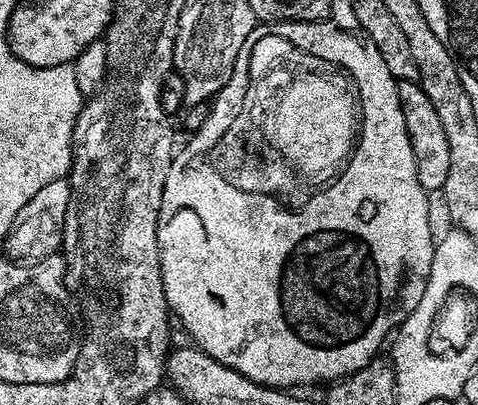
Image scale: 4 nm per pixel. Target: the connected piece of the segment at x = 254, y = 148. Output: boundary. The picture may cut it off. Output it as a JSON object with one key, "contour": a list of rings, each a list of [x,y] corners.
{"contour":[[[317,21],[317,22],[314,22],[314,23],[265,23],[265,22],[261,22],[261,23],[260,23],[260,24],[259,24],[259,25],[257,25],[257,27],[255,27],[255,29],[254,29],[254,30],[252,30],[252,32],[251,32],[251,33],[250,33],[250,37],[246,37],[246,45],[242,45],[242,49],[241,49],[241,50],[240,50],[240,52],[239,52],[239,53],[238,53],[238,61],[237,61],[237,62],[236,62],[236,64],[235,64],[235,65],[234,65],[234,73],[233,73],[233,74],[232,74],[232,76],[231,76],[231,77],[230,77],[230,81],[226,81],[226,85],[225,85],[225,86],[224,86],[224,87],[223,87],[223,89],[221,89],[221,90],[220,90],[220,92],[218,92],[218,93],[217,93],[217,94],[216,94],[216,95],[215,95],[215,96],[214,96],[214,98],[213,98],[213,99],[212,99],[212,100],[211,100],[211,105],[212,105],[212,108],[211,108],[211,109],[210,109],[210,117],[206,117],[206,122],[204,122],[204,123],[203,123],[203,125],[202,125],[202,129],[198,129],[198,130],[197,130],[197,131],[193,131],[193,132],[191,132],[191,134],[189,134],[189,135],[188,135],[188,136],[187,136],[187,138],[188,138],[188,144],[186,144],[186,145],[185,145],[185,147],[184,147],[184,148],[182,148],[182,149],[181,149],[181,151],[180,151],[180,148],[179,148],[179,150],[177,150],[177,151],[176,151],[176,152],[175,152],[175,154],[173,154],[173,157],[172,157],[172,164],[171,164],[171,165],[170,165],[170,173],[166,173],[166,185],[165,185],[165,186],[164,186],[164,188],[163,188],[163,189],[162,189],[162,205],[161,205],[161,206],[160,206],[160,212],[159,212],[159,213],[158,213],[158,253],[159,253],[159,254],[160,254],[160,272],[161,272],[161,273],[162,273],[162,285],[163,285],[163,286],[164,286],[164,296],[165,296],[165,297],[166,297],[166,301],[167,301],[167,302],[168,302],[168,307],[169,307],[169,310],[170,310],[170,311],[171,311],[171,314],[172,314],[172,315],[173,315],[173,316],[175,316],[175,318],[176,318],[176,315],[177,315],[177,317],[178,317],[178,318],[180,318],[180,323],[181,323],[181,325],[182,325],[182,326],[184,326],[184,327],[185,327],[185,329],[186,329],[186,330],[188,330],[188,335],[189,335],[189,337],[190,337],[190,338],[192,338],[192,339],[189,339],[189,340],[191,340],[191,342],[192,342],[192,343],[193,343],[193,344],[195,344],[195,346],[197,346],[197,347],[199,347],[199,348],[200,348],[200,350],[202,350],[202,351],[205,351],[205,353],[206,353],[206,354],[208,354],[208,355],[209,355],[209,356],[210,356],[210,357],[214,357],[214,358],[215,358],[215,359],[216,359],[216,360],[218,360],[218,362],[220,362],[220,363],[221,363],[221,364],[222,364],[222,365],[226,365],[226,366],[227,366],[227,367],[229,367],[229,368],[230,368],[230,369],[234,369],[234,370],[235,370],[235,371],[237,371],[237,372],[238,372],[238,373],[242,373],[242,377],[246,377],[246,378],[247,378],[247,379],[249,379],[249,380],[250,380],[250,381],[254,381],[254,382],[255,382],[255,383],[261,383],[261,385],[262,385],[262,386],[264,386],[264,387],[274,387],[274,388],[277,388],[277,389],[300,389],[300,388],[296,388],[296,387],[300,387],[300,386],[302,386],[302,385],[303,385],[303,383],[324,383],[324,382],[325,382],[325,383],[324,383],[324,384],[327,384],[327,383],[328,383],[328,382],[329,382],[329,381],[340,381],[340,380],[343,380],[343,379],[344,379],[344,378],[345,378],[345,377],[347,377],[347,376],[350,376],[350,375],[352,375],[352,374],[354,374],[354,373],[355,373],[355,371],[360,371],[360,370],[362,370],[362,369],[363,369],[363,368],[364,368],[364,367],[365,367],[365,365],[367,365],[367,364],[368,364],[368,363],[371,363],[371,362],[372,362],[372,360],[373,360],[373,359],[375,359],[375,358],[377,358],[377,355],[378,355],[378,352],[379,352],[379,351],[376,351],[376,350],[378,350],[378,349],[379,349],[379,347],[380,347],[380,346],[382,346],[382,345],[383,345],[383,343],[384,343],[384,338],[386,338],[386,337],[387,337],[387,335],[388,335],[388,334],[389,334],[389,335],[388,335],[388,338],[389,338],[389,336],[391,336],[391,335],[392,335],[392,334],[393,334],[393,332],[395,332],[395,331],[396,331],[396,330],[397,330],[397,328],[399,328],[399,326],[400,326],[400,324],[402,324],[402,323],[404,323],[404,322],[405,322],[405,321],[406,321],[406,317],[407,317],[407,316],[408,316],[408,315],[409,315],[409,314],[410,314],[410,313],[414,313],[414,309],[415,309],[415,308],[416,308],[416,306],[417,306],[417,305],[418,305],[418,301],[422,301],[422,293],[426,293],[426,279],[428,279],[428,278],[429,278],[429,277],[430,277],[430,265],[431,265],[431,264],[432,264],[432,248],[433,248],[433,246],[434,246],[434,235],[433,235],[433,239],[432,239],[432,219],[431,219],[431,217],[430,217],[430,216],[428,216],[428,215],[424,215],[424,199],[426,199],[426,193],[425,193],[425,191],[424,191],[424,190],[423,190],[423,189],[422,189],[422,185],[418,185],[418,169],[414,169],[414,149],[410,149],[410,137],[409,137],[409,136],[408,136],[408,134],[407,134],[407,133],[406,133],[406,117],[402,117],[402,105],[401,105],[401,104],[400,104],[400,98],[399,98],[399,97],[398,97],[398,89],[397,89],[397,88],[396,88],[396,85],[397,85],[397,82],[398,82],[398,81],[397,81],[397,79],[395,79],[395,77],[393,77],[393,75],[392,75],[392,74],[391,74],[391,73],[390,73],[390,69],[386,69],[386,61],[382,61],[382,53],[378,53],[378,49],[374,49],[374,41],[370,41],[370,40],[369,40],[369,39],[368,39],[368,38],[366,38],[366,36],[364,36],[364,35],[363,35],[363,34],[362,34],[362,33],[357,33],[357,32],[356,32],[356,31],[355,31],[355,30],[352,30],[352,31],[347,31],[347,29],[346,29],[346,28],[344,28],[344,27],[335,27],[335,25],[334,25],[334,24],[332,24],[332,21]]]}

